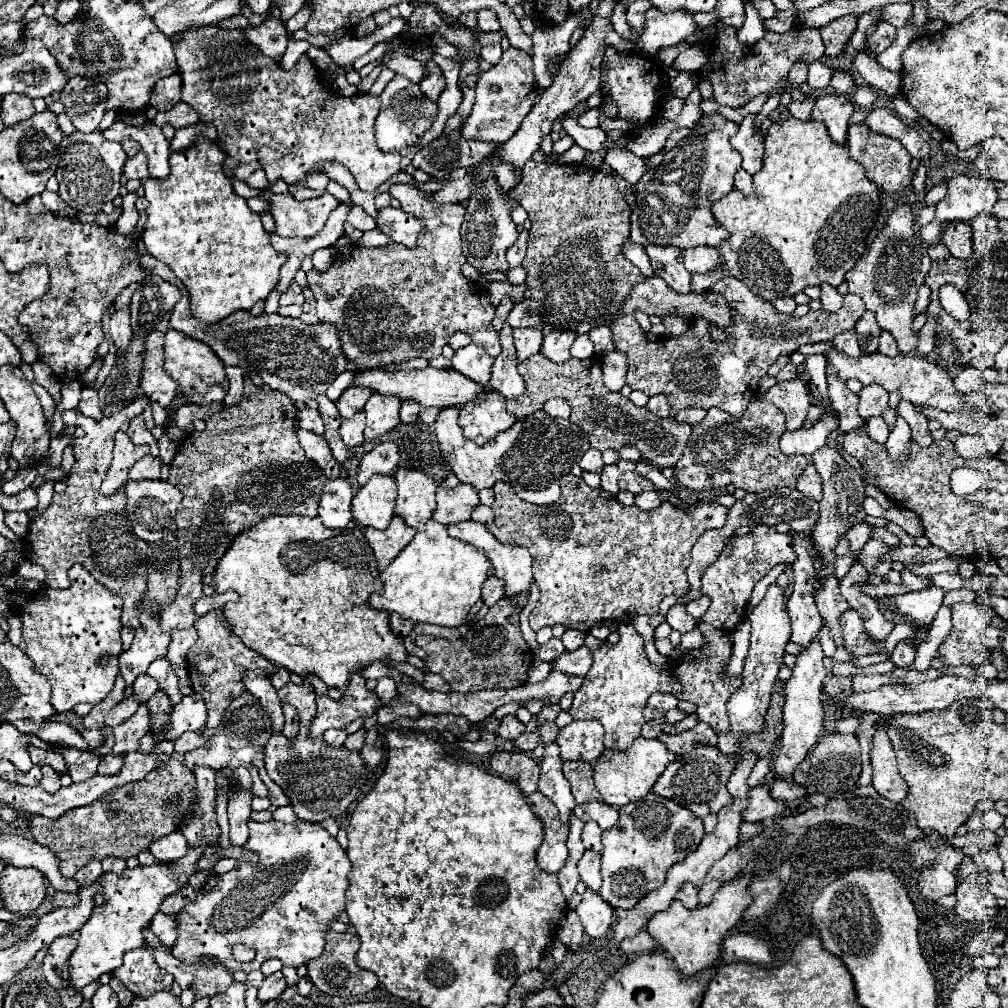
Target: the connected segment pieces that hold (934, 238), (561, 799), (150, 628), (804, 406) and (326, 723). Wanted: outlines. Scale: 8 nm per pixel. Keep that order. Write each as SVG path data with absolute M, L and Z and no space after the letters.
M968 175L952 177L952 179L946 181L946 187L948 187L948 193L936 205L936 217L934 217L934 221L930 221L928 225L924 225L920 229L920 239L924 241L924 245L940 243L940 235L944 231L944 221L946 221L946 225L954 223L954 221L968 223L970 219L974 219L980 213L992 213L992 207L994 207L996 199L998 199L998 191L996 191L994 183L988 181L986 177L980 177L980 175L974 175L974 177L968 177Z
M548 743L544 747L544 761L540 765L540 783L538 789L544 793L560 811L560 821L570 821L570 811L576 807L576 801L570 793L570 785L562 775L562 757L560 747L556 743Z
M146 611L140 613L140 623L142 623L142 625L134 631L136 637L134 637L130 649L126 649L126 651L120 653L120 675L122 675L124 681L126 681L126 689L134 683L134 679L136 679L140 673L146 673L148 665L150 665L156 657L166 655L166 647L168 647L168 643L170 643L170 635L162 633L158 619L150 617Z
M800 379L782 381L770 387L764 393L764 399L776 405L786 415L786 429L798 429L802 421L806 419L808 407L810 407L810 393Z
M358 673L352 675L352 681L346 693L338 701L324 695L324 697L318 697L316 703L318 703L318 711L308 729L310 737L320 737L326 729L344 729L356 719L372 717L376 707L388 705L388 703L382 703L376 691L366 689L366 681Z

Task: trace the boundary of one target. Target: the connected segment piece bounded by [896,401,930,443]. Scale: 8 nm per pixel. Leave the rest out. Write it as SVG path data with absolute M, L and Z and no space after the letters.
M900 401L898 407L896 407L898 415L902 415L910 429L912 429L912 439L918 443L918 437L930 437L930 431L928 431L928 419L924 415L920 415L914 405L908 405L908 401Z

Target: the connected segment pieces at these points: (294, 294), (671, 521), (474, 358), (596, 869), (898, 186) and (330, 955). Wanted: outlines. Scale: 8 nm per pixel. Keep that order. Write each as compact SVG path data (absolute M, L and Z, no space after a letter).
M290 283L288 291L280 297L280 305L302 305L304 299L302 299L302 289L298 283Z
M572 473L562 477L562 495L556 505L526 503L504 481L494 485L494 493L494 519L486 523L486 529L502 543L520 545L532 553L534 583L540 589L540 599L530 613L530 627L534 631L560 623L566 629L588 633L604 621L634 623L638 615L656 615L662 597L688 591L684 569L690 563L692 545L704 531L724 527L730 511L720 503L704 503L702 507L692 507L690 513L682 513L670 503L662 503L652 511L636 505L624 507L614 495L602 489L590 489L582 477L574 477Z
M470 343L462 349L458 349L450 363L452 363L452 369L456 369L458 373L466 375L468 379L476 381L478 385L488 387L494 359L484 349L480 349L478 345Z
M586 851L582 855L582 859L578 861L578 873L580 873L580 879L586 883L588 889L598 891L600 885L602 885L602 877L600 877L600 853Z
M850 125L850 129L848 129L848 149L850 149L850 155L854 157L854 161L858 161L864 167L866 175L874 181L874 185L882 193L898 193L912 183L912 177L910 177L910 159L912 157L900 145L900 141L886 137L886 135L872 133L866 125Z
M328 929L326 937L326 947L324 953L312 961L308 961L308 977L312 979L312 983L328 995L338 995L338 997L358 997L364 995L368 991L372 991L378 985L378 977L362 967L358 967L356 963L356 949L358 949L358 937L352 933L334 933L332 929Z

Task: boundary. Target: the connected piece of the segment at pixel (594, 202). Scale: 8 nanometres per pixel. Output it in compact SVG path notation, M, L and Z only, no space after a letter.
M528 161L522 171L522 183L512 195L520 199L520 205L526 209L528 219L532 221L528 251L522 261L522 267L526 269L524 299L536 299L540 305L544 305L544 329L560 329L544 333L540 353L552 363L564 363L570 359L570 345L574 343L576 335L590 333L590 329L610 323L620 313L628 293L640 281L644 281L640 269L622 253L622 247L630 235L630 205L626 203L626 197L628 193L636 193L636 189L628 187L624 177L618 173L604 173L588 163L556 165Z

